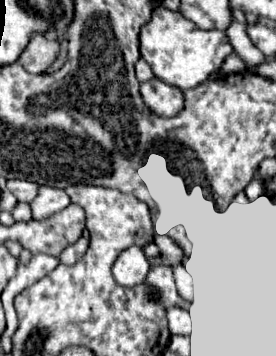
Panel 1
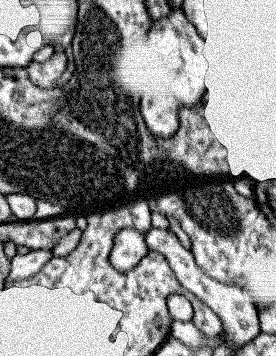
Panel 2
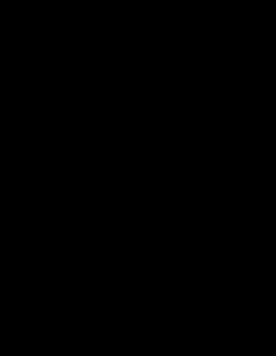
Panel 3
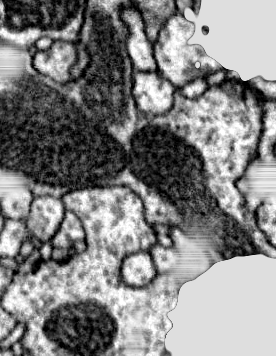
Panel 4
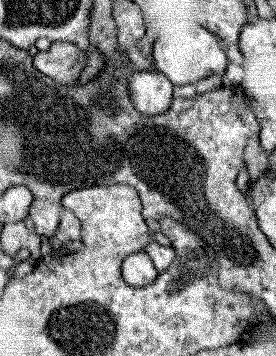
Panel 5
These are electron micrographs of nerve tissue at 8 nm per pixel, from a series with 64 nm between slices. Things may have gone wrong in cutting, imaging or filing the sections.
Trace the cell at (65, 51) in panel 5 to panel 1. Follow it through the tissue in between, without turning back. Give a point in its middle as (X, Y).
(40, 55)

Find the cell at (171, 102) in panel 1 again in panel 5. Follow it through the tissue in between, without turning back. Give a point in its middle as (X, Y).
(151, 92)

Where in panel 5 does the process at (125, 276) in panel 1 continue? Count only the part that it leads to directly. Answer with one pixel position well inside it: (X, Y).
(138, 271)

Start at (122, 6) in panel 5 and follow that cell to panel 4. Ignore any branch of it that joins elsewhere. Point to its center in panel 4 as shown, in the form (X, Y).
(138, 47)

